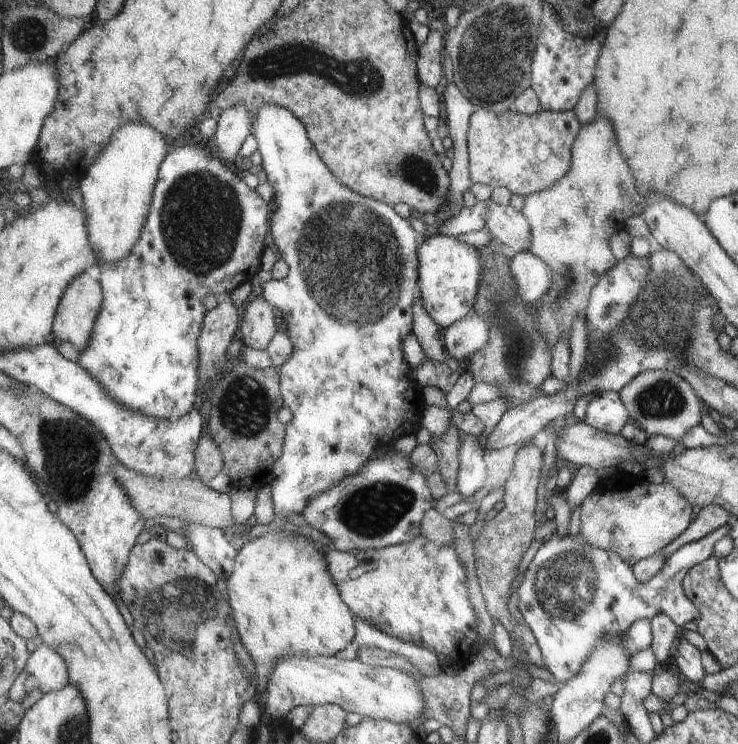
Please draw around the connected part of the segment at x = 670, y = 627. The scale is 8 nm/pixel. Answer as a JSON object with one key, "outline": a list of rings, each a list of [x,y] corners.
{"outline":[[[657,612],[651,616],[651,632],[653,632],[653,652],[657,660],[669,658],[673,654],[673,646],[679,640],[679,634],[683,632],[683,626],[677,626],[667,614]]]}

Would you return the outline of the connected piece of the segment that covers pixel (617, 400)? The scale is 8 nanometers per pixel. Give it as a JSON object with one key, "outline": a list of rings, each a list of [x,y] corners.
{"outline":[[[593,392],[583,420],[601,432],[617,436],[619,430],[629,422],[629,412],[619,392]]]}

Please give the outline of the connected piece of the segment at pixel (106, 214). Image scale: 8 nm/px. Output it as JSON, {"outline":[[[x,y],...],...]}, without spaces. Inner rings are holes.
{"outline":[[[139,120],[127,122],[113,132],[111,142],[79,180],[85,210],[89,214],[89,234],[95,250],[101,254],[99,266],[123,260],[131,254],[149,220],[161,168],[171,148],[173,142],[153,124]]]}

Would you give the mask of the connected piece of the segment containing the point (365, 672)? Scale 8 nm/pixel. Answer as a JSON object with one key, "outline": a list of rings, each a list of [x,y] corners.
{"outline":[[[289,654],[279,658],[269,680],[267,692],[267,722],[285,718],[297,706],[327,706],[337,704],[347,712],[357,712],[363,718],[391,720],[391,722],[413,722],[425,714],[425,696],[419,682],[403,670],[369,666],[361,660],[343,660],[341,656],[315,656]]]}

